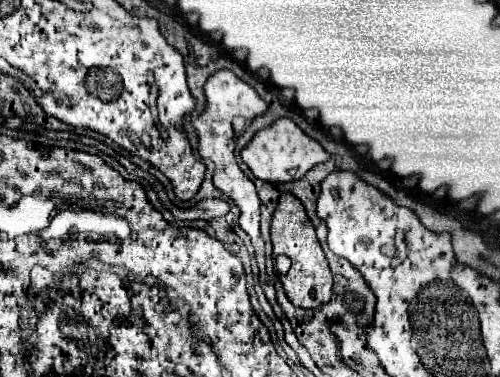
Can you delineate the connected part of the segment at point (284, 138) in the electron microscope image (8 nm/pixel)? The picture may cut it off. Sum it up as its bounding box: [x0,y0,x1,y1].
[242,118,330,184]

